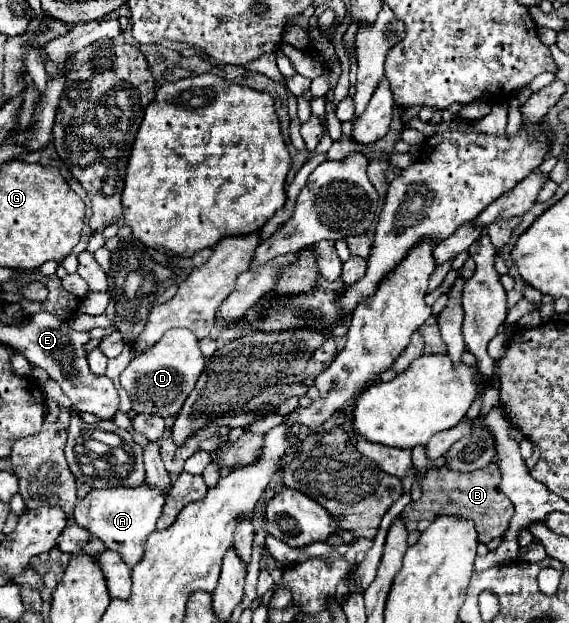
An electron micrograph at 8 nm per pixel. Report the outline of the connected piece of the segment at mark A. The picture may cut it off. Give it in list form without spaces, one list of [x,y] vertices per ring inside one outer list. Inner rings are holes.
[[[147,483],[139,487],[113,487],[113,489],[93,489],[75,505],[75,521],[83,525],[91,535],[99,537],[107,549],[117,551],[127,567],[135,567],[143,557],[145,539],[155,531],[155,523],[161,515],[165,497],[161,491],[151,489]]]

